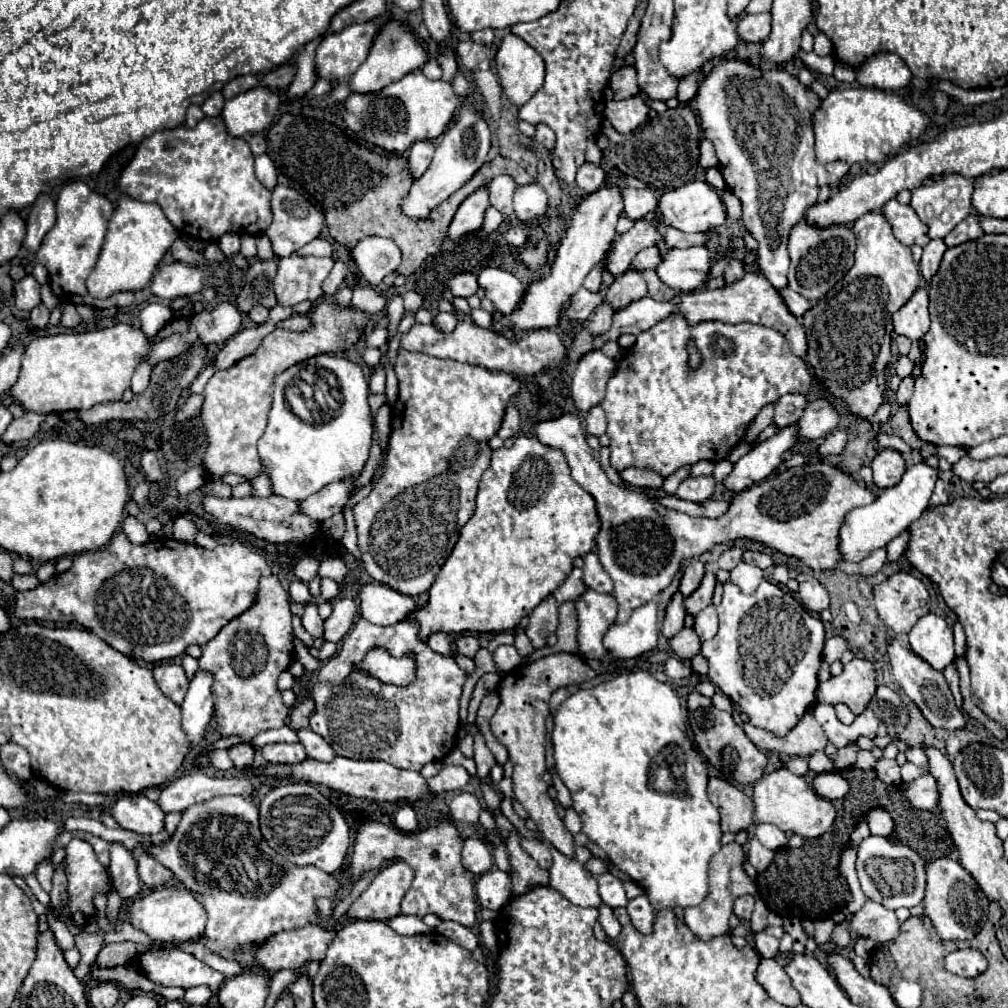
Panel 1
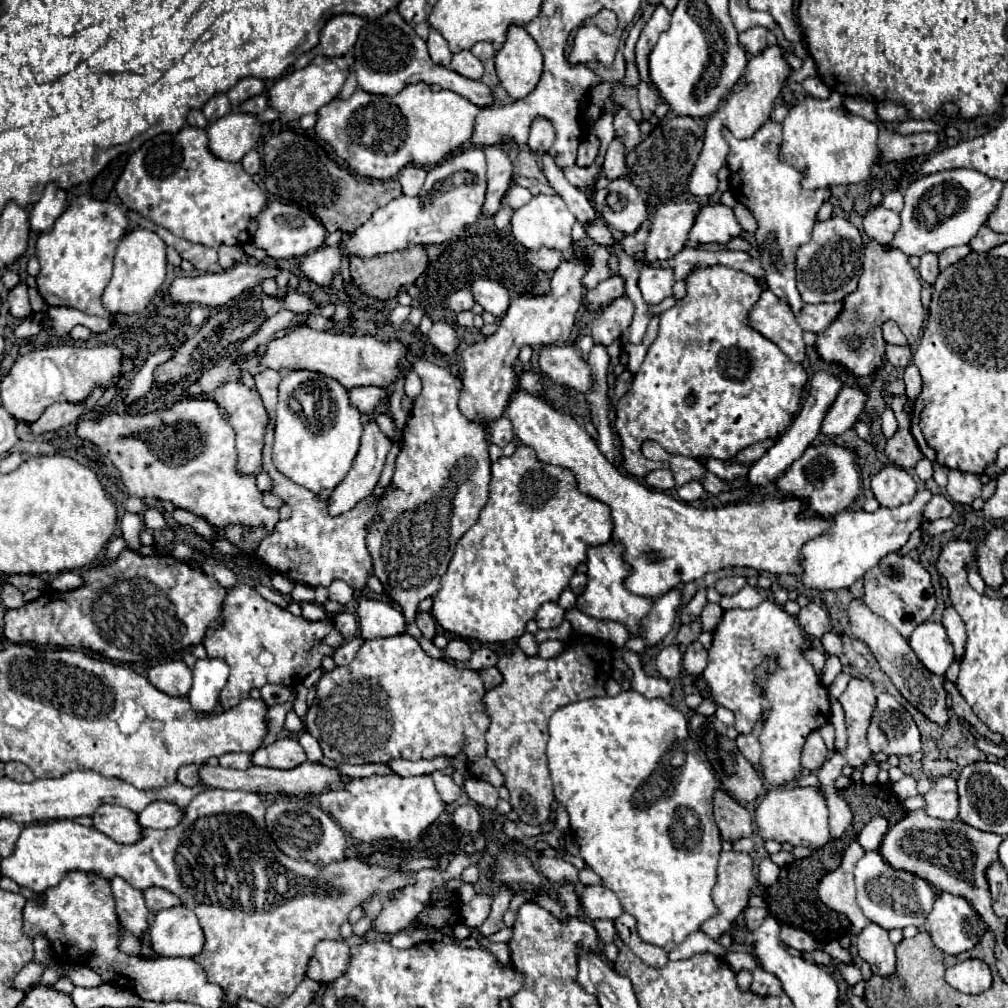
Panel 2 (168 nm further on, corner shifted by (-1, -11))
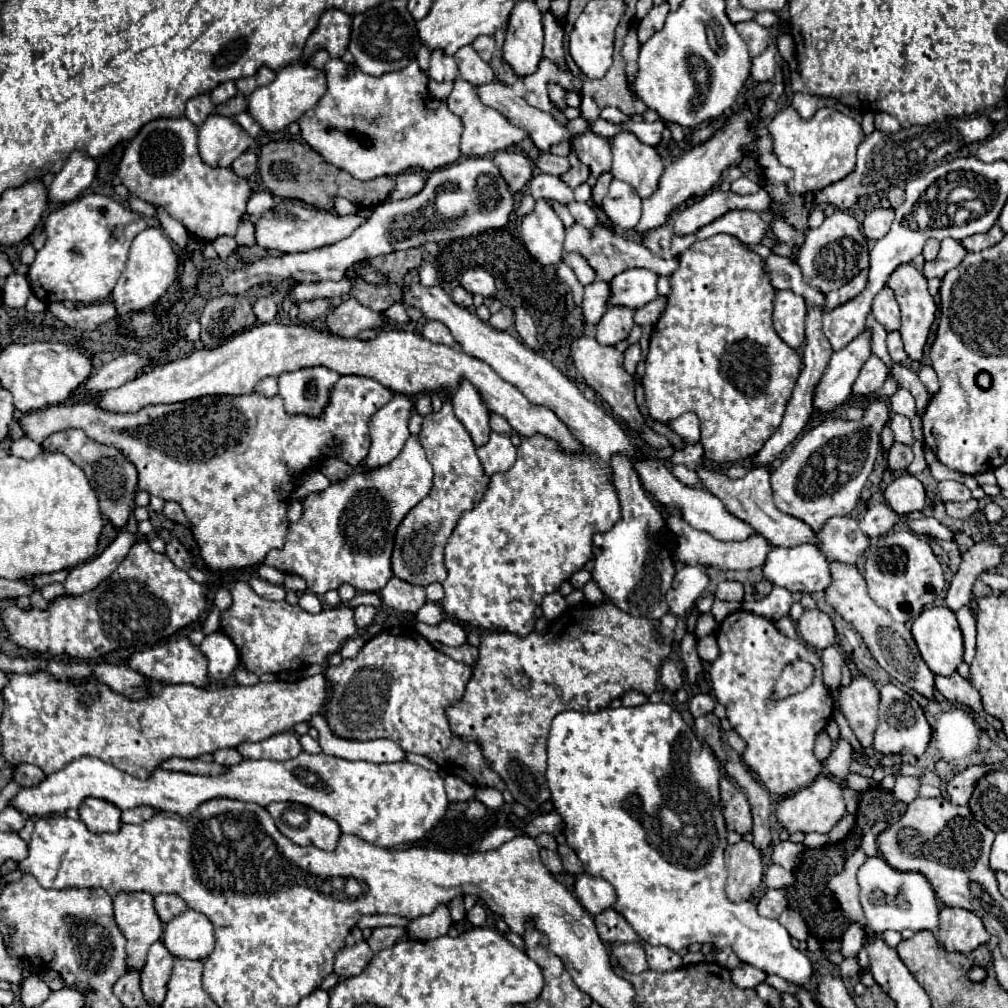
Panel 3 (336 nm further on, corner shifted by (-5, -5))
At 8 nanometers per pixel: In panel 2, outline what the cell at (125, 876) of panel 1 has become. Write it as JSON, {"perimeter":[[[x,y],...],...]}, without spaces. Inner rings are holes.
{"perimeter":[[[112,879],[112,893],[116,899],[116,915],[128,933],[142,939],[148,931],[148,909],[144,905],[144,893],[130,887],[124,879]]]}

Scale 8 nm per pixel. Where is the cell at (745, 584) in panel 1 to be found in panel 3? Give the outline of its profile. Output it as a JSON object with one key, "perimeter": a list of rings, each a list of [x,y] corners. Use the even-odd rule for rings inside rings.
{"perimeter":[[[716,599],[710,613],[714,615],[716,621],[722,621],[724,617],[728,617],[728,613],[738,611],[740,607],[742,607],[742,603],[738,603],[738,601],[720,601],[720,599]]]}

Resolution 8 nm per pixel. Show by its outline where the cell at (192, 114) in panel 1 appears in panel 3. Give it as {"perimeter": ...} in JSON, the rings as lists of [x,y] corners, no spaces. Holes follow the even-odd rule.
{"perimeter":[[[200,95],[200,97],[192,97],[186,103],[186,117],[194,123],[194,125],[202,125],[206,121],[208,115],[214,113],[214,105],[210,101],[208,95]]]}

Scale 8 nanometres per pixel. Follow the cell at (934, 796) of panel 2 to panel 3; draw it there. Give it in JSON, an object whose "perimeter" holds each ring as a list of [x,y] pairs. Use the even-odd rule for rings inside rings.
{"perimeter":[[[968,767],[964,771],[960,771],[958,775],[954,775],[948,783],[946,783],[946,793],[952,805],[968,805],[968,799],[972,795],[974,783],[988,773],[990,767]]]}

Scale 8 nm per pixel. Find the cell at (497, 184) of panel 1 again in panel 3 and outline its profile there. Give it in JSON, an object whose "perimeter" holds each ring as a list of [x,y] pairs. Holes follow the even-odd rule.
{"perimeter":[[[534,175],[528,183],[528,191],[534,199],[540,199],[540,197],[550,197],[550,199],[556,199],[558,203],[570,203],[574,199],[574,191],[564,185],[560,181],[560,177],[554,177],[554,175]]]}

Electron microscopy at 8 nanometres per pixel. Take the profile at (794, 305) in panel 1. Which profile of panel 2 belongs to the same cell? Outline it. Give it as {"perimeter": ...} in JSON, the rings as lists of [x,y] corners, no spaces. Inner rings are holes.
{"perimeter":[[[842,301],[806,305],[796,319],[798,319],[798,323],[800,323],[800,327],[802,327],[804,331],[820,333],[820,331],[828,329],[828,327],[838,319],[840,311],[842,311]]]}

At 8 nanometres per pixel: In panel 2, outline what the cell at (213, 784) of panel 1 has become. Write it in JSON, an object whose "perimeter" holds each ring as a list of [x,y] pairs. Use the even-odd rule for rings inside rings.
{"perimeter":[[[156,801],[156,803],[150,803],[144,811],[138,813],[138,823],[140,823],[140,827],[170,829],[180,821],[182,813],[184,811],[180,807],[176,807],[174,803]]]}

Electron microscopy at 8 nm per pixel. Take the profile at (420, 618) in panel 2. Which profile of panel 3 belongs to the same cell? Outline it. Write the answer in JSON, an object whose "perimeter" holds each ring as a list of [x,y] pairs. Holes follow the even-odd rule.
{"perimeter":[[[392,577],[380,591],[382,601],[396,613],[416,613],[426,603],[426,589]]]}

